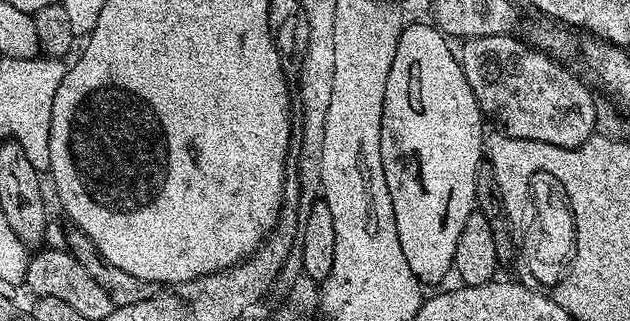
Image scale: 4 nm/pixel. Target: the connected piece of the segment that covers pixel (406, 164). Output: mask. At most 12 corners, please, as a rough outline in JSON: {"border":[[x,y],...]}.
{"border":[[403,27],[381,156],[420,284],[452,273],[485,115],[442,30]]}

